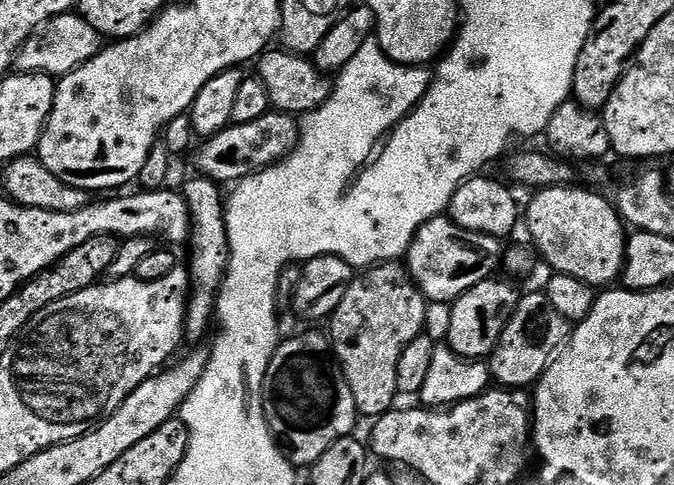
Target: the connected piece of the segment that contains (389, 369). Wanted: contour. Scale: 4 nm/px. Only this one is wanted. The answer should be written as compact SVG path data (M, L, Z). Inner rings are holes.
M381 262L361 271L353 279L352 286L346 290L346 298L338 302L335 312L330 317L330 348L333 353L336 351L334 359L340 365L340 372L350 386L350 394L354 394L356 411L361 417L381 416L397 403L395 400L398 399L398 358L402 358L402 350L406 350L406 346L425 331L428 308L430 309L429 301L424 299L412 281L407 267L400 262Z

